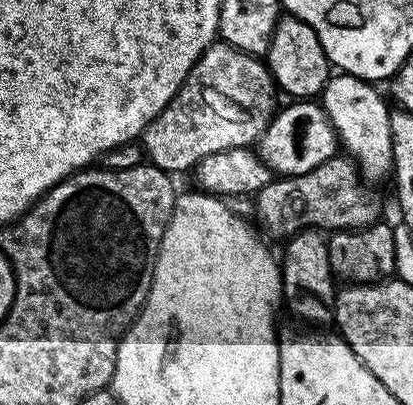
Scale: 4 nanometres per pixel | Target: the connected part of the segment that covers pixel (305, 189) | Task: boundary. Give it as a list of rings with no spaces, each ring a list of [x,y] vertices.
[[[335,157],[303,175],[287,175],[270,182],[256,196],[258,219],[272,234],[281,237],[307,229],[323,233],[359,231],[383,218],[381,197],[374,191],[365,191],[362,186],[364,180],[354,160]]]

